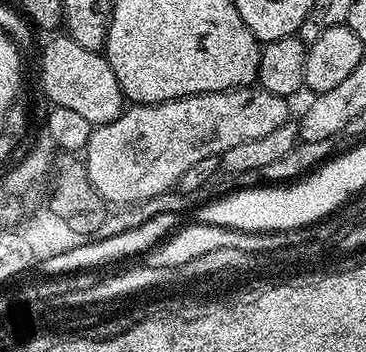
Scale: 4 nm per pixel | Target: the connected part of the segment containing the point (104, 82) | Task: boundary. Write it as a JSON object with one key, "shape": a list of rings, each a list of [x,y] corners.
{"shape":[[[60,36],[44,48],[43,59],[39,62],[39,78],[51,106],[70,108],[84,120],[89,120],[92,128],[108,126],[123,115],[123,89],[117,84],[117,76],[113,76],[113,68],[106,57],[98,50],[81,48],[81,44],[71,38]]]}

